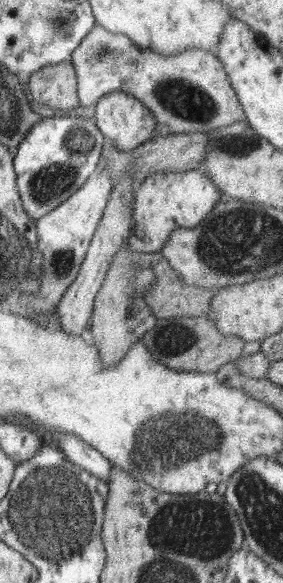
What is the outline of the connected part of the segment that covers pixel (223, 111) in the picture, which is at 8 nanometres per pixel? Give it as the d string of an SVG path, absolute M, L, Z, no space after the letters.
M96 23L69 62L78 76L81 110L95 106L106 94L126 91L155 115L155 137L180 132L204 133L231 123L247 121L247 114L226 67L215 52L192 48L163 56L150 48L139 47L127 35L112 33Z

